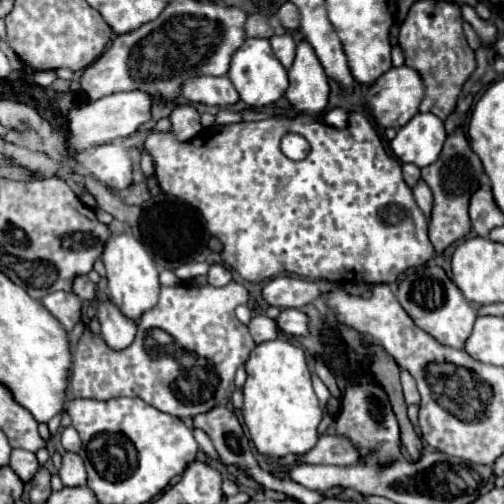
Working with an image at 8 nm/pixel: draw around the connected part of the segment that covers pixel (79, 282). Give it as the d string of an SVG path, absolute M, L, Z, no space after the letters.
M78 275L72 283L72 291L82 299L82 301L92 301L96 297L96 285L86 277L86 275Z

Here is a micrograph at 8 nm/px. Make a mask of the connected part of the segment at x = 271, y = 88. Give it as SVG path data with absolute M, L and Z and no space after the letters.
M246 39L244 45L232 55L228 77L232 85L236 87L240 99L250 107L264 107L274 101L278 101L286 87L288 87L288 75L282 63L272 53L272 47L266 39Z

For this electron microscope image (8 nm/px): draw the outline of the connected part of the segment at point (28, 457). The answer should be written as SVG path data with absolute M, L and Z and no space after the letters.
M12 449L10 467L16 471L16 475L18 475L24 483L28 483L28 481L36 475L40 463L38 463L38 459L36 459L36 455L34 455L32 451L26 451L26 449Z

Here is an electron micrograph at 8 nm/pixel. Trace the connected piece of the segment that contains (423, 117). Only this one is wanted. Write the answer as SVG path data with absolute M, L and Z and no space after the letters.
M416 113L390 143L402 163L426 167L438 159L446 139L444 121L432 113Z

